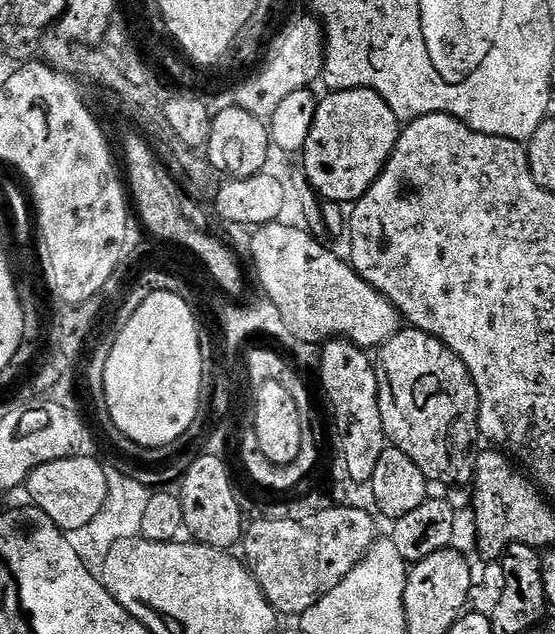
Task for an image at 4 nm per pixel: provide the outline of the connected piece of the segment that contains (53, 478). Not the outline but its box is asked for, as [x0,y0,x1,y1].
[24,455,109,533]

